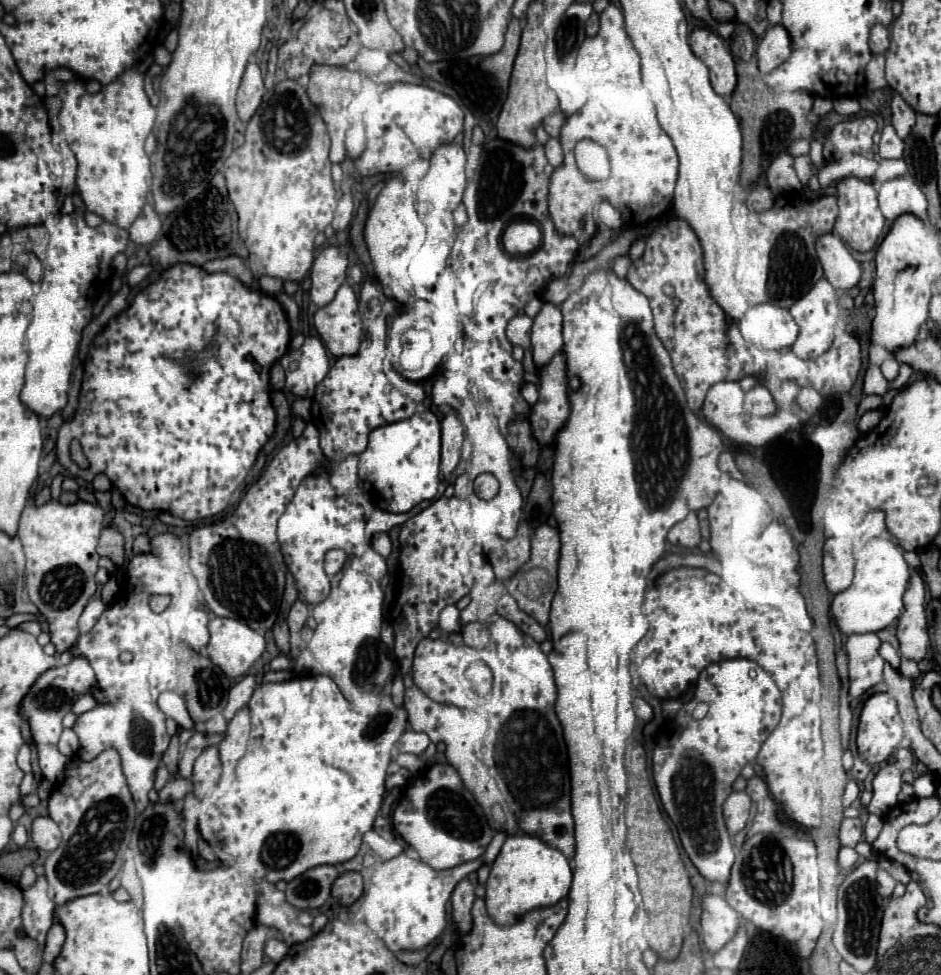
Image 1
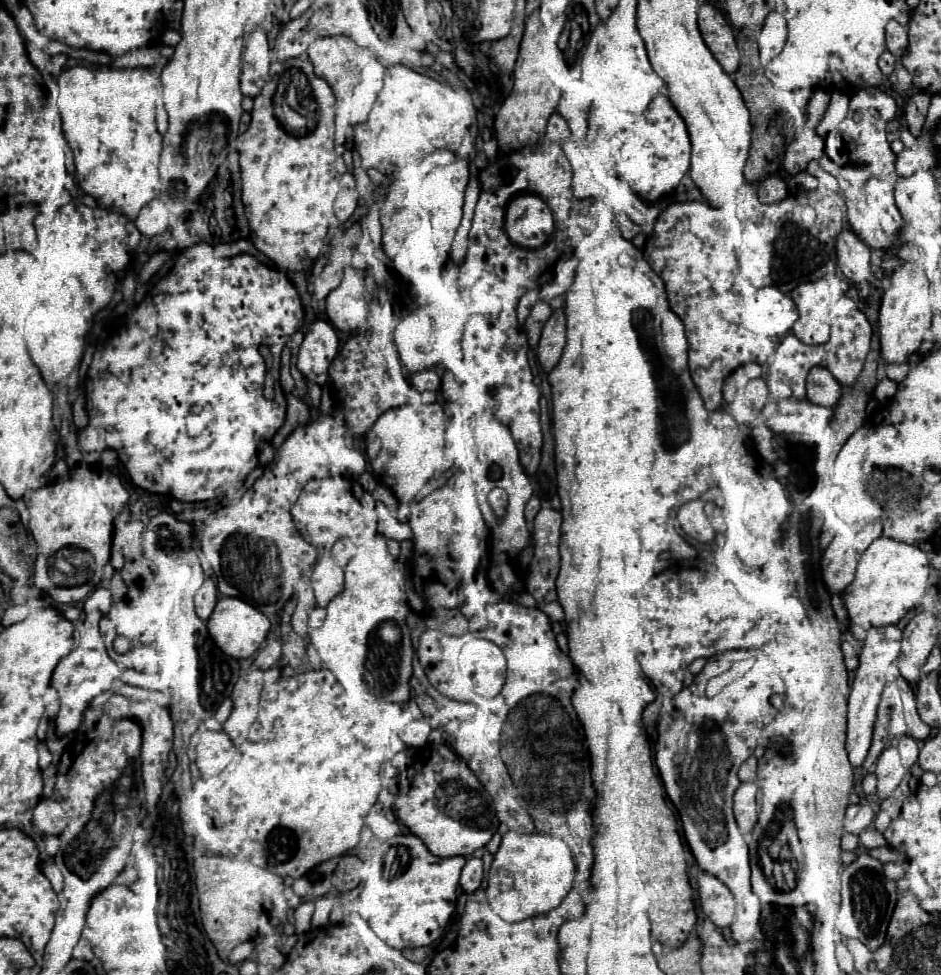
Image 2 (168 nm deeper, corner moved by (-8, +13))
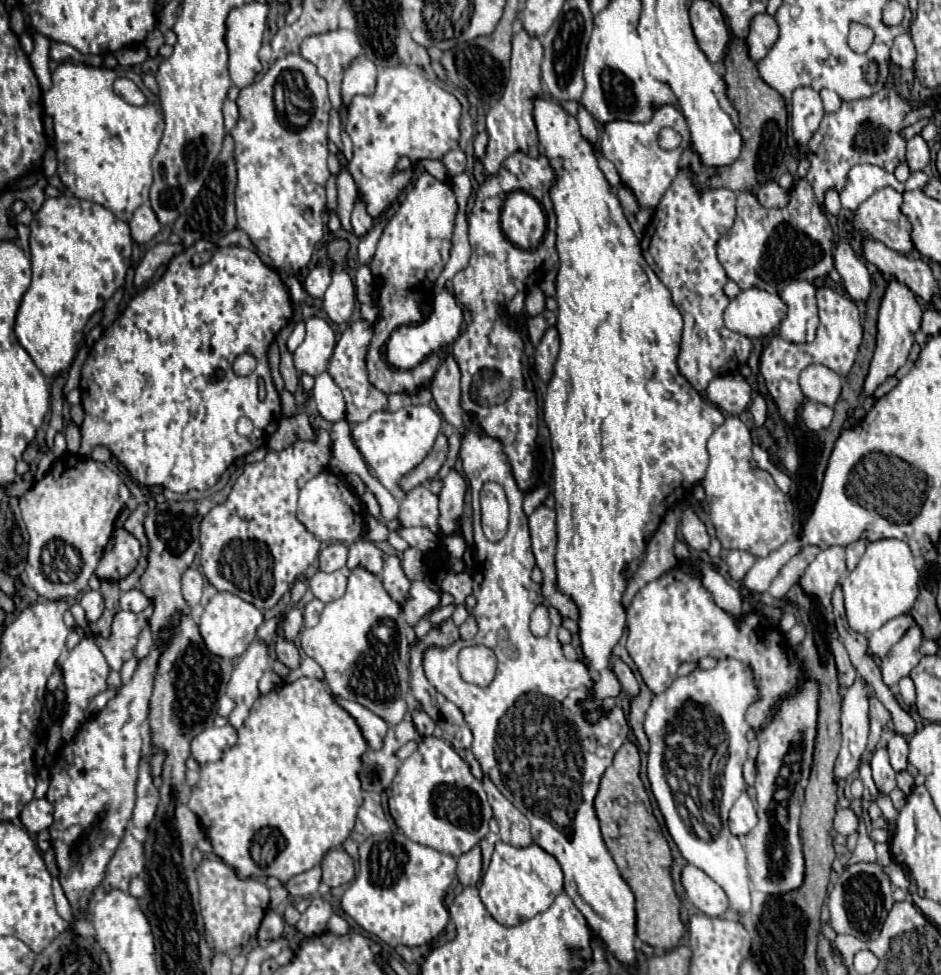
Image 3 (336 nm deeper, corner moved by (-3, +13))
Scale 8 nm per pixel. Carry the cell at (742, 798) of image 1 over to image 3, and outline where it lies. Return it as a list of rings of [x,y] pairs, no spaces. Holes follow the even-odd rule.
[[[743,793],[735,801],[735,805],[733,805],[731,813],[729,813],[729,829],[733,831],[733,835],[739,837],[739,835],[747,835],[755,825],[757,825],[755,805],[751,803],[749,795]]]

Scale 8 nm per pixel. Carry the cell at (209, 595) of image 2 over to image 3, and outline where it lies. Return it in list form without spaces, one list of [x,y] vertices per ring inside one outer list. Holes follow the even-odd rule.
[[[189,567],[181,577],[181,589],[187,605],[197,607],[201,603],[201,593],[203,593],[203,575],[195,567]]]

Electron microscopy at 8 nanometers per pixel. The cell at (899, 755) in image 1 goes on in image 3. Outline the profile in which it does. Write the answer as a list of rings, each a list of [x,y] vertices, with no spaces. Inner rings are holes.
[[[895,733],[889,741],[887,741],[887,751],[891,757],[891,767],[895,771],[903,771],[907,767],[907,741],[903,735]]]

